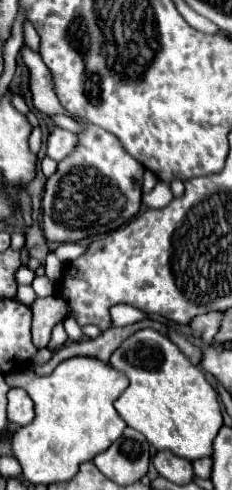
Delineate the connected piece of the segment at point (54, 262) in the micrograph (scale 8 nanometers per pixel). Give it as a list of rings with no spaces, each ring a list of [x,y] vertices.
[[[49,253],[49,255],[47,255],[47,261],[45,261],[45,275],[47,275],[53,283],[57,283],[57,279],[59,279],[59,267],[63,267],[63,263],[55,257],[55,253]]]

